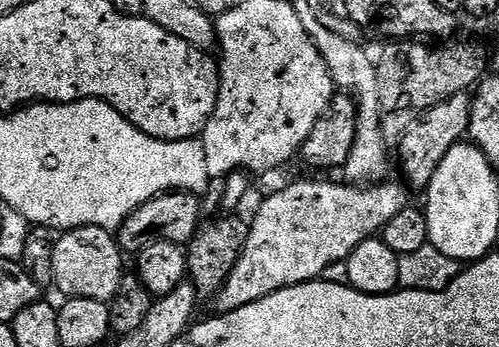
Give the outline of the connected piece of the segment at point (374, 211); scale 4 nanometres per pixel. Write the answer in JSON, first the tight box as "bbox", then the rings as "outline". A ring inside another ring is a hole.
{"bbox":[216,181,408,313],"outline":[[[345,181],[339,183],[294,183],[291,187],[286,187],[283,191],[278,191],[275,195],[270,195],[258,207],[254,219],[250,223],[250,232],[248,233],[248,241],[244,245],[244,249],[240,253],[240,257],[236,261],[236,265],[232,269],[232,273],[228,277],[228,281],[219,289],[216,296],[216,304],[218,303],[218,311],[225,313],[227,311],[235,311],[236,309],[244,309],[244,305],[252,305],[256,301],[260,301],[264,297],[268,297],[272,293],[276,293],[285,287],[295,287],[301,283],[313,283],[322,279],[324,269],[331,267],[333,263],[346,263],[349,256],[353,253],[358,245],[366,239],[375,238],[382,233],[385,227],[401,210],[408,207],[406,201],[407,188],[401,182],[390,183],[391,181],[383,181],[373,185],[351,185]]]}

